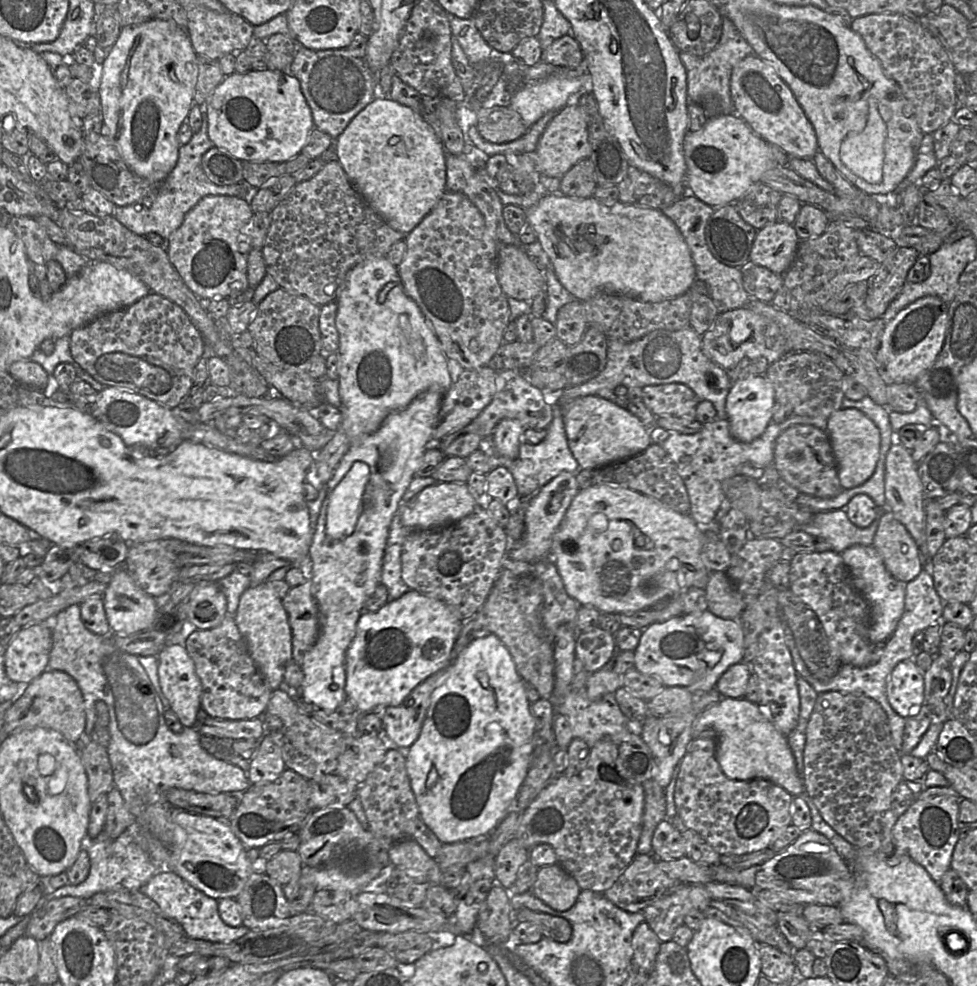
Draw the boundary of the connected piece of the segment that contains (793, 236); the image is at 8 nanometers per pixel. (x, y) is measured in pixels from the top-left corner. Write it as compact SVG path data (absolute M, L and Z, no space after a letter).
M775 222L758 230L750 261L783 275L793 264L801 240L794 225Z

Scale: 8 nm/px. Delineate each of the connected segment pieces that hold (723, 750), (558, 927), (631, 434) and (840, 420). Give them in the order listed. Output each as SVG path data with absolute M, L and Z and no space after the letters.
M721 698L705 709L692 725L692 739L697 738L704 730L712 729L716 733L715 758L723 774L731 780L768 780L786 790L793 797L805 793L803 776L796 769L795 758L785 737L768 719L767 714L757 703L743 698Z
M528 908L518 909L514 913L514 921L530 922L540 930L543 937L559 943L568 942L572 936L572 928L567 920Z
M598 396L575 398L561 406L568 446L581 469L596 469L622 462L645 451L651 444L650 430L626 409Z
M841 408L828 418L827 433L836 457L841 486L851 489L866 482L873 475L880 456L880 431L874 422L858 409Z

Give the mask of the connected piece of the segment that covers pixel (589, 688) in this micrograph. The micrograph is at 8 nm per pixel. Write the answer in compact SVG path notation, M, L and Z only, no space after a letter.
M615 643L615 652L611 659L598 671L589 674L585 683L585 693L591 701L598 701L605 694L614 693L621 686L621 676L615 671L619 651Z

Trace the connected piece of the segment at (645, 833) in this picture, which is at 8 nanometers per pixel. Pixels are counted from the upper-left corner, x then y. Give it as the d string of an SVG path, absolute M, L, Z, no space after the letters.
M653 779L642 783L644 791L644 809L642 830L637 845L637 854L652 854L652 836L663 819L666 818L665 789Z

